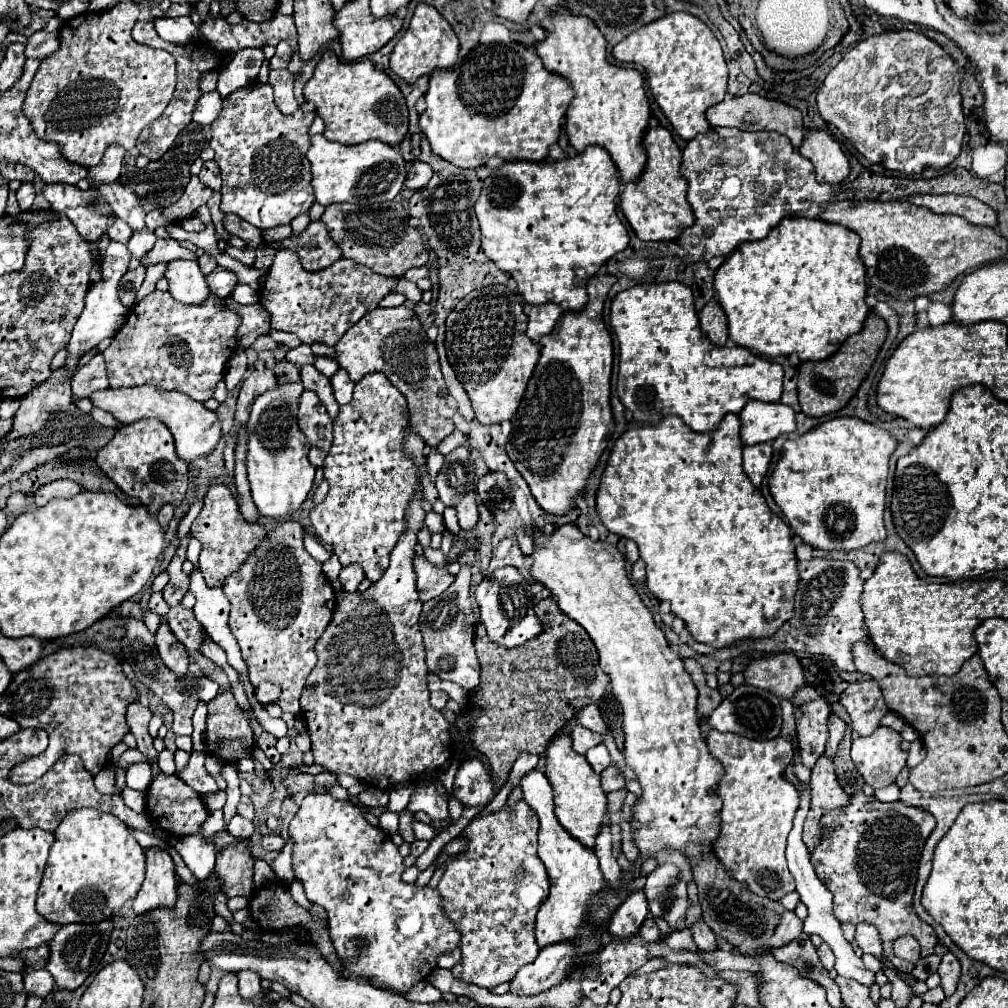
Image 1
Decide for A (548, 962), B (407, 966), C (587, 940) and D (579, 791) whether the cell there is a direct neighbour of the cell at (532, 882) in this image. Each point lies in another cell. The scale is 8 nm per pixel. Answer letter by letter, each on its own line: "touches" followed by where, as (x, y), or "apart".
A: touches (525, 965)
B: touches (448, 917)
C: touches (543, 865)
D: apart

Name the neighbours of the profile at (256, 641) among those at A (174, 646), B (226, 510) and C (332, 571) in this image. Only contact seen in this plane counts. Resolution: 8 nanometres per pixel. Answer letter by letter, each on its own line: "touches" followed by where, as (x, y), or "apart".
A: apart
B: touches (244, 563)
C: touches (324, 574)

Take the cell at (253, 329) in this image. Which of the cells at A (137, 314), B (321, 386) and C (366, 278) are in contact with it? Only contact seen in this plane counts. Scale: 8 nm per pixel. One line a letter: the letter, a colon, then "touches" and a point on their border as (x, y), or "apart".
A: touches (237, 326)
B: apart
C: touches (267, 311)

